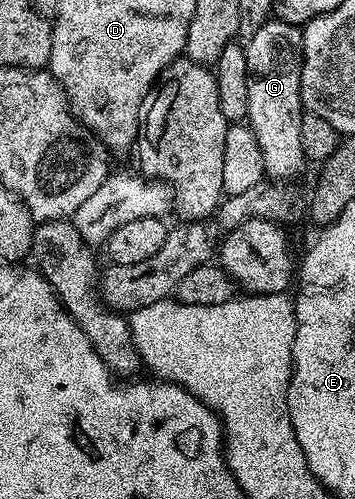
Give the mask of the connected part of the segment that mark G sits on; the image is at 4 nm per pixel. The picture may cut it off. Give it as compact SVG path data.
M274 19L266 21L252 37L246 38L247 70L249 71L249 111L246 124L251 126L253 135L261 147L263 172L271 179L291 179L305 165L301 147L301 119L305 112L301 91L301 67L303 66L303 31L300 26L290 25Z

